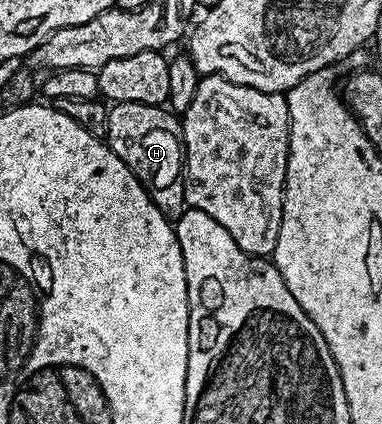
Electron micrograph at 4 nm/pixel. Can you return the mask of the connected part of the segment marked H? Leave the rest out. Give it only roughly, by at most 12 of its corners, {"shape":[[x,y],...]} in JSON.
{"shape":[[140,102],[109,109],[106,140],[176,222],[184,198],[179,117]]}

